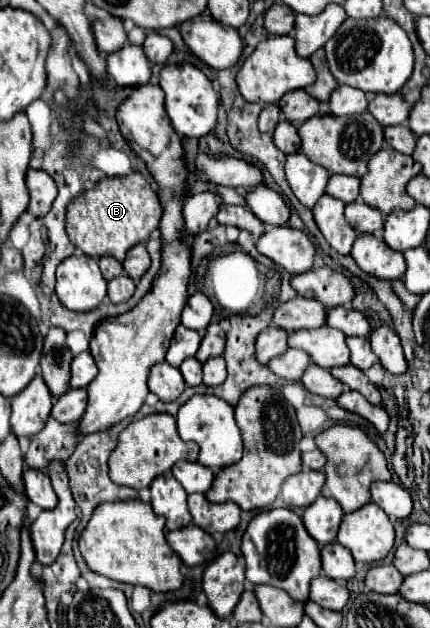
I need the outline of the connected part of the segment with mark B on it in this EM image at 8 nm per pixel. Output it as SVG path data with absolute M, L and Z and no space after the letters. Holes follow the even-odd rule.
M129 173L123 177L115 177L115 179L105 177L97 183L95 189L85 191L81 197L77 197L67 207L67 235L69 235L71 243L75 247L79 247L85 255L99 259L103 277L107 281L111 281L109 283L111 303L129 301L135 293L135 283L147 273L147 269L151 265L149 253L143 245L135 245L135 243L145 241L151 235L151 231L159 227L159 219L161 219L161 205L159 205L157 193L145 181L145 177L141 173ZM105 255L111 255L111 257L105 257ZM115 257L119 261L125 259L123 265ZM119 275L123 275L123 277L119 277Z

